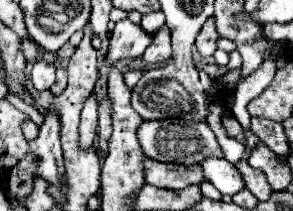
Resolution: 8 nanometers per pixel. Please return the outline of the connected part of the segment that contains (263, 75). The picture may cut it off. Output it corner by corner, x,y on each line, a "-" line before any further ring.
266,58
266,60
260,64
258,70
254,70
248,78
244,78
244,80
238,82
236,92
234,92
232,114
234,114
236,120
242,124
244,130
250,128
250,114
248,114
248,110
246,110
246,104
248,104
252,98
260,96
260,94
266,90
266,86
272,82
274,74
276,74
276,62
270,60
270,58

